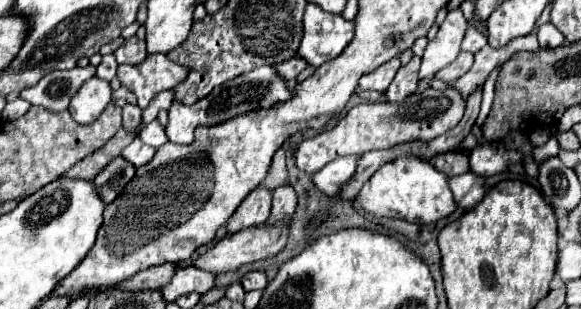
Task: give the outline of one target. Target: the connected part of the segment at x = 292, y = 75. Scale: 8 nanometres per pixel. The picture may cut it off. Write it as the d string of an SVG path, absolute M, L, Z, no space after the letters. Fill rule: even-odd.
M294 56L294 58L290 58L290 60L286 60L286 62L282 62L282 64L276 66L278 74L282 74L282 78L286 78L286 82L296 80L296 76L298 76L304 68L306 68L306 62L304 62L302 58L298 58L298 56Z

